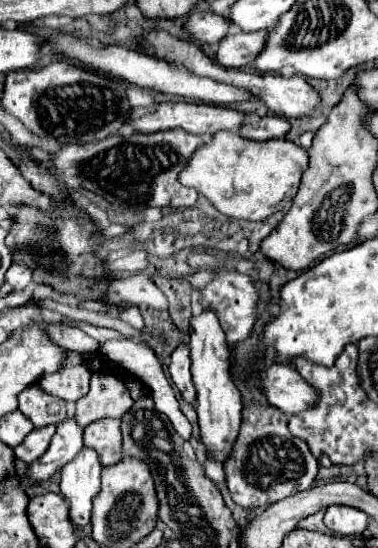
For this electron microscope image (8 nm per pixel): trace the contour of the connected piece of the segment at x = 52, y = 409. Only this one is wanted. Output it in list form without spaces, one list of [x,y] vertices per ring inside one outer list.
[[[36,383],[18,395],[18,403],[18,409],[34,423],[34,427],[46,427],[50,423],[58,425],[66,419],[66,401],[44,393]]]

